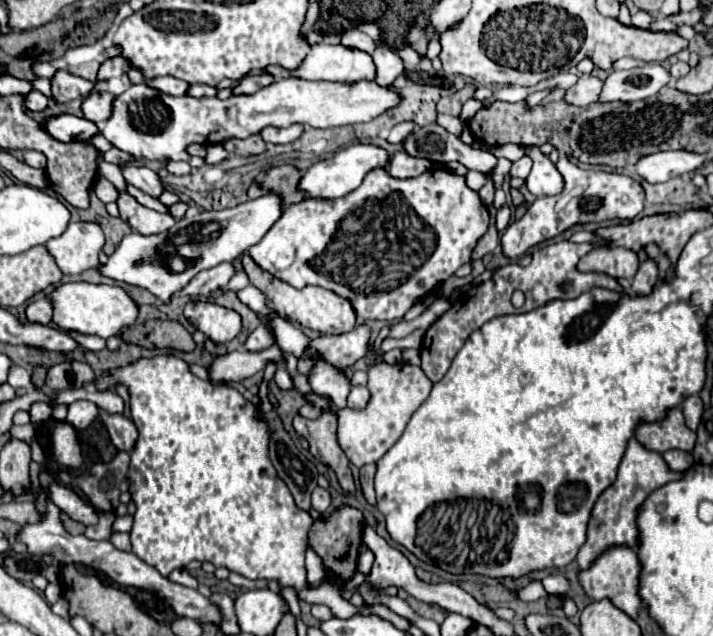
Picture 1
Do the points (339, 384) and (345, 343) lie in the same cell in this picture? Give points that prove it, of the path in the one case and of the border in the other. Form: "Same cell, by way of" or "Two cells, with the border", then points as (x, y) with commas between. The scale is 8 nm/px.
Two cells, with the border (307, 375), (313, 366), (313, 355), (315, 353), (324, 356), (330, 364), (345, 370)

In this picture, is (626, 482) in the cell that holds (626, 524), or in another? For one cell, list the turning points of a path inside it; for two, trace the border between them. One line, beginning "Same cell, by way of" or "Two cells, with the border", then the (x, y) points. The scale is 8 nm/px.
Same cell, by way of (624, 504)

